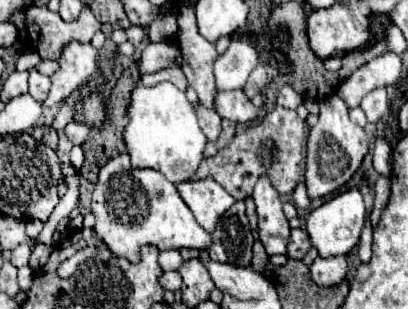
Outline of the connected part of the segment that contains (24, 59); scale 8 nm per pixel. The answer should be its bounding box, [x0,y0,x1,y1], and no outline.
[16,51,40,71]

